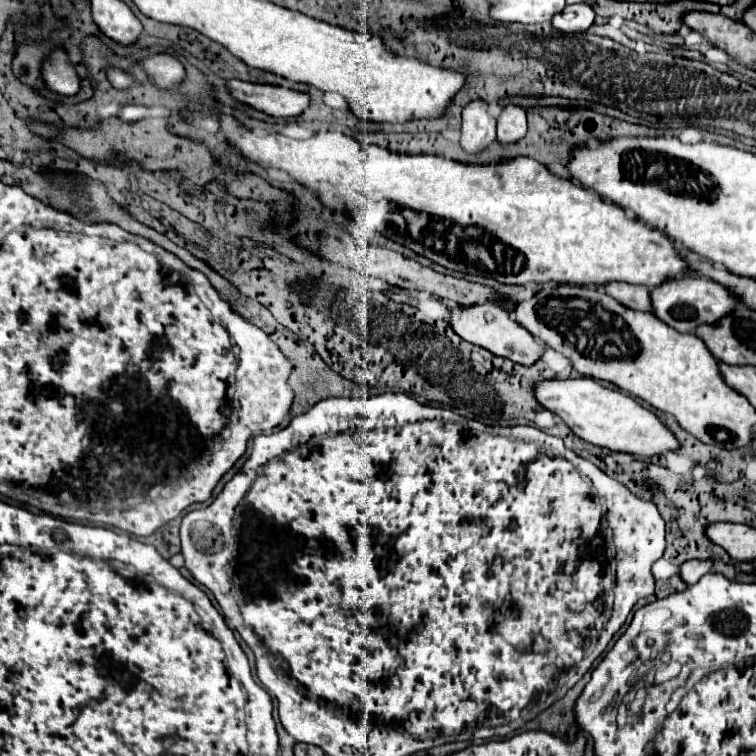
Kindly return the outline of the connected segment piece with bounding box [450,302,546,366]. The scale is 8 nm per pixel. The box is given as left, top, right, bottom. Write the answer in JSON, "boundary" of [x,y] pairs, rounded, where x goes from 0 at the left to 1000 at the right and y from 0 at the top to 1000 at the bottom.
{"boundary":[[[640,402],[640,405],[622,405],[622,410],[601,410],[595,418],[595,429],[606,444],[611,444],[616,452],[624,452],[630,458],[643,460],[653,471],[672,474],[677,479],[685,479],[690,484],[704,484],[709,476],[717,474],[722,455],[712,452],[693,431],[688,431],[669,410],[653,402]]]}

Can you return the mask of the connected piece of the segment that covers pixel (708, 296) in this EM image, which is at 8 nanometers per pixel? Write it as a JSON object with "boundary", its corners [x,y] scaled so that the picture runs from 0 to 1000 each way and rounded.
{"boundary":[[[923,362],[913,368],[899,368],[897,373],[884,373],[881,378],[870,378],[870,384],[862,386],[862,399],[865,415],[897,439],[918,439],[929,429],[944,429],[981,402],[979,394],[968,389],[960,378]]]}

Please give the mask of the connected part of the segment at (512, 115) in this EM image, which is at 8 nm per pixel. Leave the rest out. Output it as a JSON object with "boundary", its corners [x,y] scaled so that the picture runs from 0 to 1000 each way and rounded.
{"boundary":[[[669,140],[659,156],[659,188],[680,190],[696,180],[696,148],[685,140]]]}

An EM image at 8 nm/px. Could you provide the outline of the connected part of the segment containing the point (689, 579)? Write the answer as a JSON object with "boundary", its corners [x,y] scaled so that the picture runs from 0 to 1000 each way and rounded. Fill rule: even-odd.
{"boundary":[[[910,741],[899,749],[899,765],[905,772],[915,775],[921,772],[931,759],[937,759],[942,754],[942,741],[939,743],[929,743],[929,741]]]}

